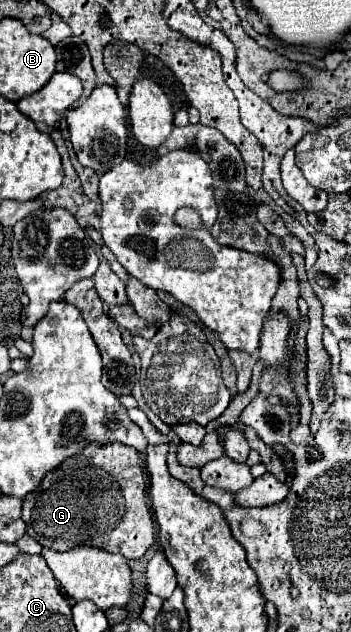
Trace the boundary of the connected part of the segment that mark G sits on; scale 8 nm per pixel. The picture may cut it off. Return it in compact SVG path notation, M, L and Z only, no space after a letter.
M92 442L92 444L88 444L88 446L84 448L84 452L80 452L80 454L76 454L76 456L64 460L56 470L50 470L50 472L44 476L40 488L38 488L36 492L28 494L28 498L24 500L22 520L26 522L26 532L28 532L38 544L42 544L42 546L46 546L46 548L70 550L70 548L74 548L74 546L88 544L88 546L102 548L102 550L106 550L106 552L120 552L120 554L122 554L124 558L128 558L128 560L130 560L130 558L140 558L140 556L152 546L152 542L154 542L154 520L152 520L152 510L150 510L150 506L148 506L146 488L148 488L148 486L146 486L144 468L142 468L142 462L140 462L140 456L138 456L136 450L132 450L132 448L124 446L124 444L108 444L108 446L104 446L104 444Z

